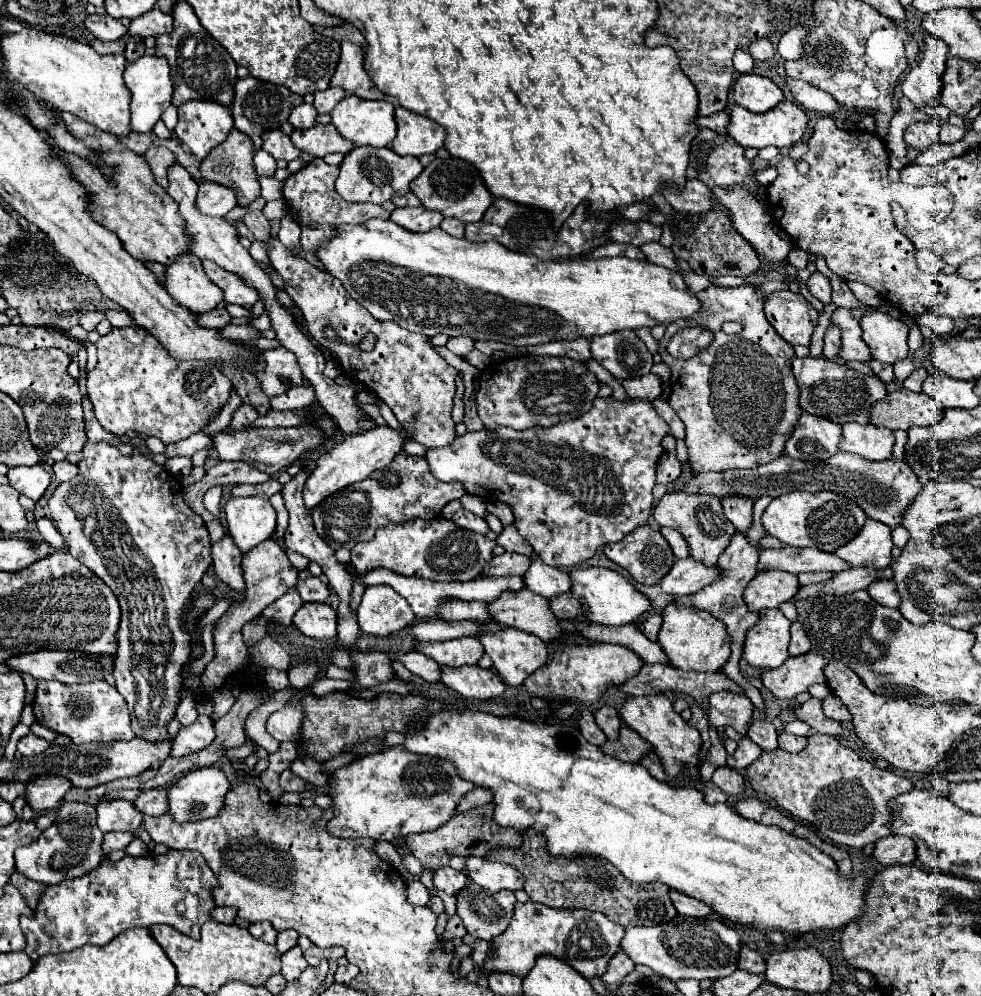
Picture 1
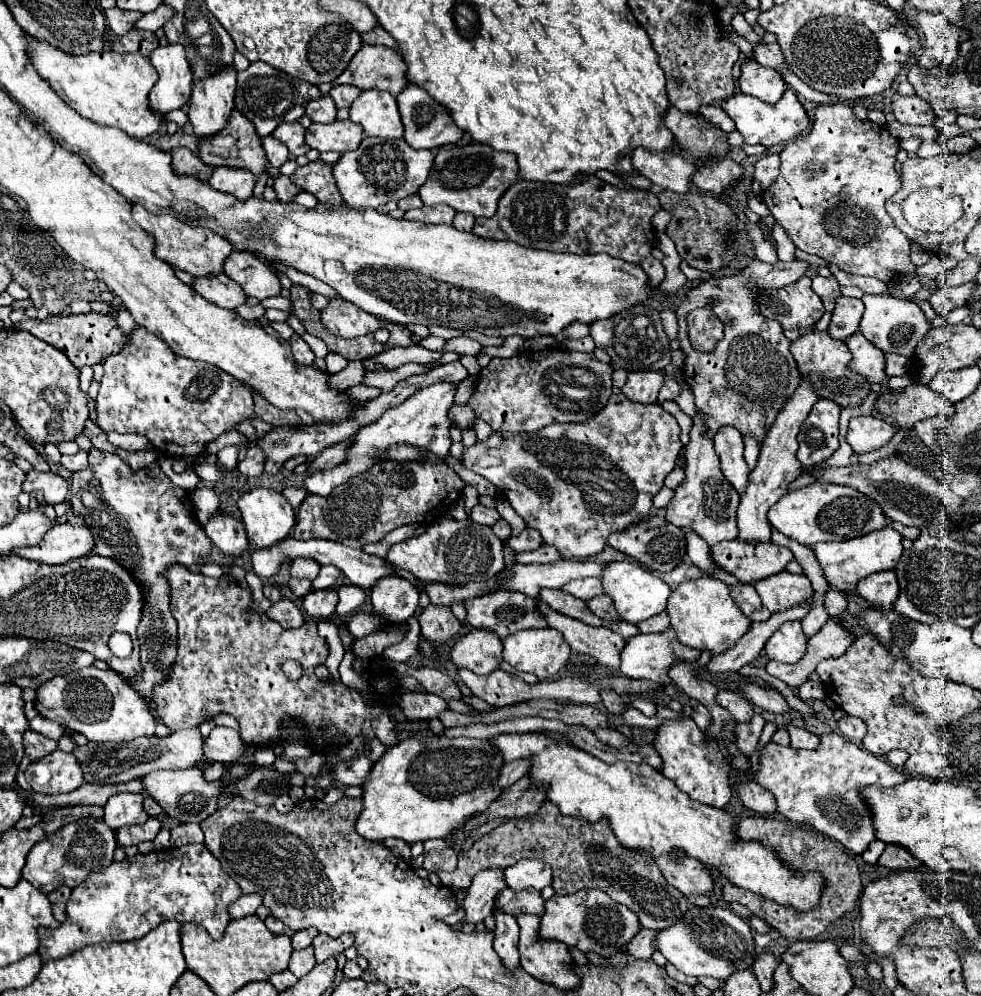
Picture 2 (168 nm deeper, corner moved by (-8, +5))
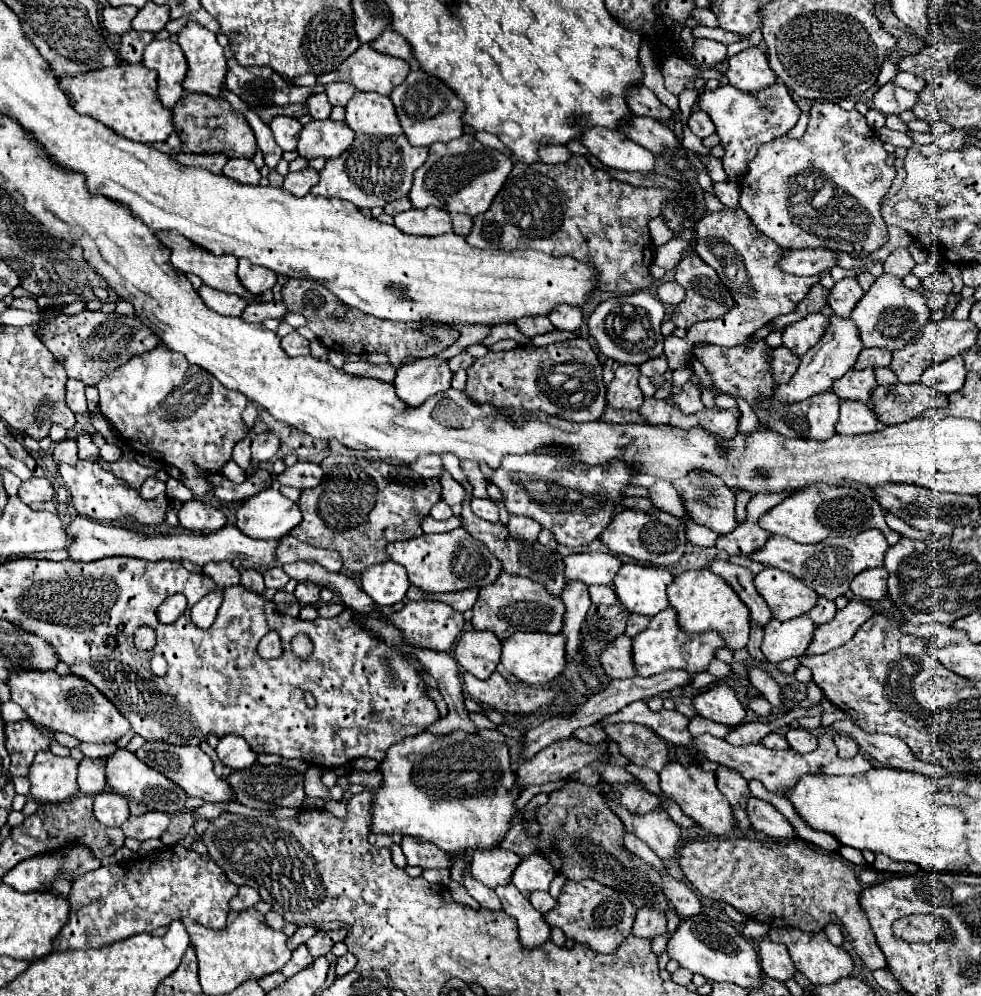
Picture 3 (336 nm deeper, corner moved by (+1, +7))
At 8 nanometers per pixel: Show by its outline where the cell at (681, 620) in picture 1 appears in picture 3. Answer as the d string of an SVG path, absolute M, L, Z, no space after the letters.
M690 569L674 577L674 581L668 585L668 601L670 607L678 611L678 623L684 631L702 633L706 629L716 629L722 633L730 651L746 647L750 633L748 607L740 601L736 591L710 569Z

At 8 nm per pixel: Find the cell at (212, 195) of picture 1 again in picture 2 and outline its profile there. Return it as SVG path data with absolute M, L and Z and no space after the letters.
M219 167L213 171L211 179L207 181L213 189L219 189L223 193L233 195L239 201L245 201L251 197L253 187L255 187L255 177L249 171L243 169L227 169L227 167Z

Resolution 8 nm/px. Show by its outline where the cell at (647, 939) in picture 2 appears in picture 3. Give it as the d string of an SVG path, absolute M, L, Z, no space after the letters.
M654 907L638 909L632 933L638 935L638 937L648 937L648 939L666 933L666 917L664 917L664 913L660 913Z

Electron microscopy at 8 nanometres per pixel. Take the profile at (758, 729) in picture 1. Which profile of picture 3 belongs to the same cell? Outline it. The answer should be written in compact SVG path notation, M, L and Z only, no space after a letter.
M768 733L760 743L764 747L768 747L768 749L788 749L790 747L788 741L786 741L786 737L784 735L778 735L778 733Z

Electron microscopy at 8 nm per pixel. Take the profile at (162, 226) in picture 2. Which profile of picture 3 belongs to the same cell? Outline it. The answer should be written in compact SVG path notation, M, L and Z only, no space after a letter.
M176 231L162 233L160 235L160 241L172 251L170 261L182 273L194 273L206 285L210 285L212 289L240 295L246 301L258 299L256 295L248 293L242 287L240 279L236 277L236 265L238 265L238 259L236 257L232 257L232 255L216 257L216 255L208 253L206 249L194 245L192 241L188 241L186 237L182 237Z

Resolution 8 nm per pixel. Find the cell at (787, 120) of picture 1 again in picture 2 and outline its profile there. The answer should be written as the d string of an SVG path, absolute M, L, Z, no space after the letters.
M787 89L785 95L775 105L767 105L757 97L739 93L739 95L733 95L731 99L725 99L721 103L721 107L735 121L737 131L743 135L745 143L749 143L749 145L761 143L761 145L771 147L771 145L787 143L787 141L795 139L797 135L801 135L805 131L805 127L809 125L809 117L807 117L807 113L805 113L803 105L799 103L793 89Z

